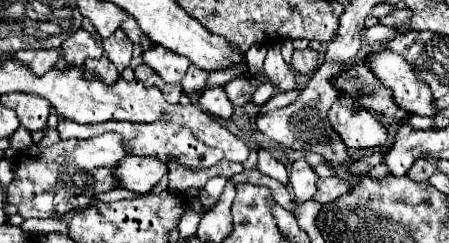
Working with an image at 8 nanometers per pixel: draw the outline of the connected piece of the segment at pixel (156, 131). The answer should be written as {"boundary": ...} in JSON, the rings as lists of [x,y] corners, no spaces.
{"boundary":[[[59,119],[59,135],[63,139],[91,139],[95,135],[103,133],[119,133],[125,139],[125,147],[133,155],[149,155],[149,157],[159,157],[161,161],[169,163],[171,157],[175,157],[179,163],[187,167],[211,167],[223,159],[223,153],[215,147],[209,147],[195,139],[191,131],[185,127],[179,127],[177,123],[167,123],[167,121],[155,121],[155,123],[127,123],[127,121],[111,121],[111,123],[97,123],[97,125],[81,125],[71,119]]]}

